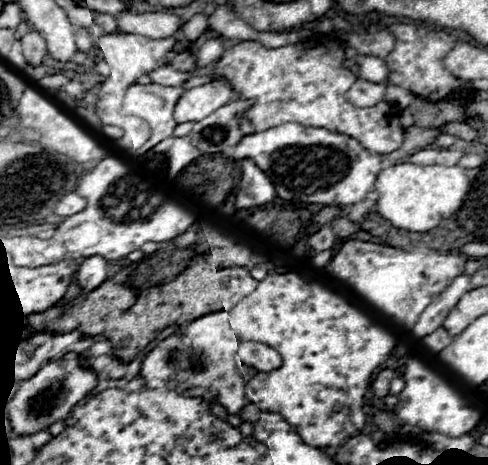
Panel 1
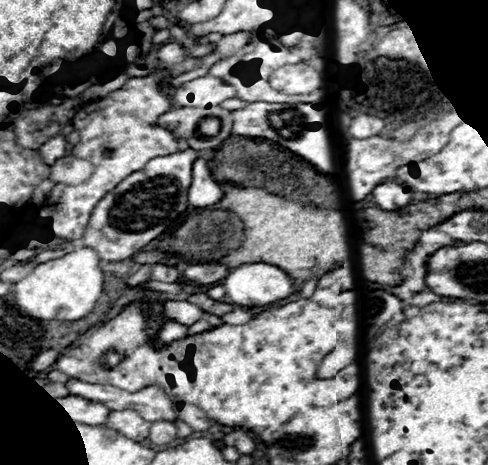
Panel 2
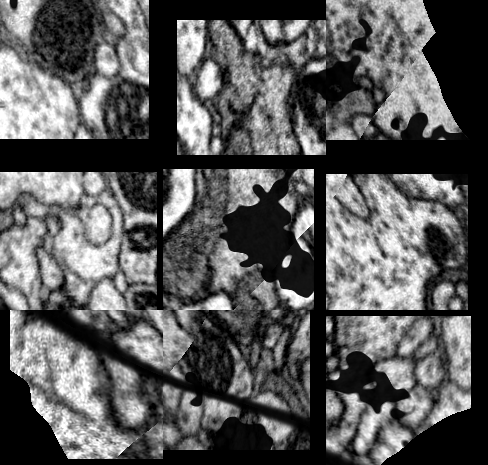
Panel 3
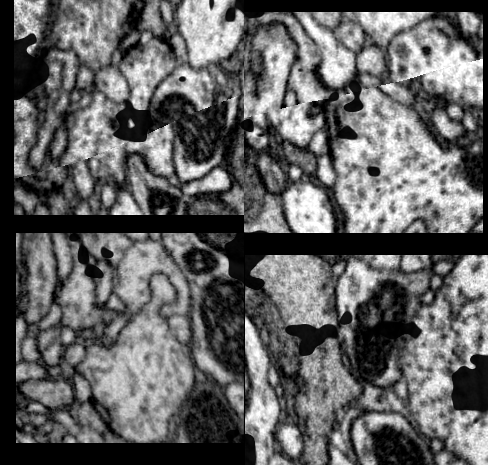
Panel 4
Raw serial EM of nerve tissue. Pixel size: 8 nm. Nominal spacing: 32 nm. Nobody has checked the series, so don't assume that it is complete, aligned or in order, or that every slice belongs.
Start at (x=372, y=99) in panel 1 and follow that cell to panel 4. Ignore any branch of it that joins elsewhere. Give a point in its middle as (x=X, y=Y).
(x=109, y=80)

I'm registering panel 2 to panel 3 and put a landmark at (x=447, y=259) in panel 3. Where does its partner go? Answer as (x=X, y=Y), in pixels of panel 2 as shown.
(x=279, y=450)

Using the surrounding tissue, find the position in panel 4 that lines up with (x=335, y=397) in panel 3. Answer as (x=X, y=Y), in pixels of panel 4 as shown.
(x=288, y=60)

